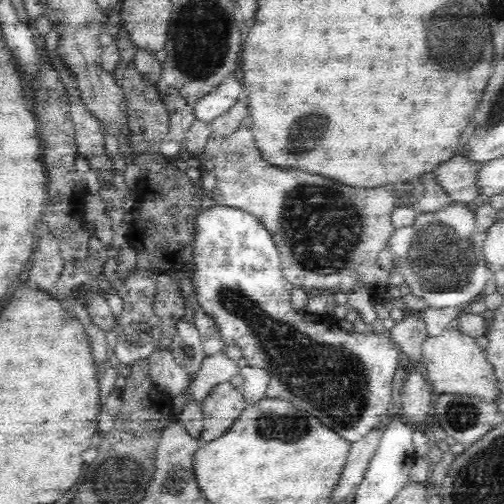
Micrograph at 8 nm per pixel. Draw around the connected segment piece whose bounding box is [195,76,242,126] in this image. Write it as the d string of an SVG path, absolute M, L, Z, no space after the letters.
M232 76L226 82L222 82L216 90L198 101L195 112L197 120L204 123L204 126L211 126L218 117L225 115L230 108L240 102L241 90L242 84L238 76Z

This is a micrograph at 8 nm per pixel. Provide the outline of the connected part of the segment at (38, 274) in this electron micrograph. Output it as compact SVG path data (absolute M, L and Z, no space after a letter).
M50 233L42 235L31 257L32 270L28 280L36 289L51 289L63 271L64 260L61 258L58 242Z

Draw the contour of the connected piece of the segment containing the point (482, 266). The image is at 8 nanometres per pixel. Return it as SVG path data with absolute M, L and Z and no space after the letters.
M452 203L435 213L419 212L414 224L395 229L389 247L396 255L394 270L404 275L411 294L423 297L428 307L458 307L479 300L494 270L486 261L486 234L477 231L473 206Z

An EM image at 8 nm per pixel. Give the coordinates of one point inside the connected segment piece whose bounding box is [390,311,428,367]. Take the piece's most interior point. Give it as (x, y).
(407, 334)

